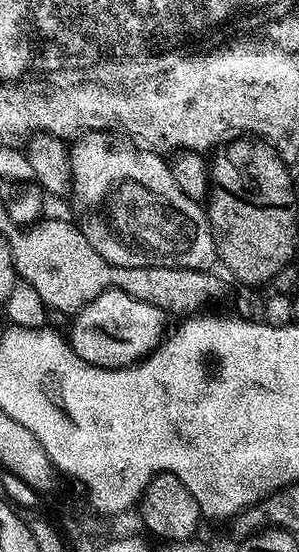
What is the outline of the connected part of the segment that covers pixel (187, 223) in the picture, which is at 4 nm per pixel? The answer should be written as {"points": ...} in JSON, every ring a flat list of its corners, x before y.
{"points":[[91,131,81,134,70,150,73,216,84,239,108,263,120,267,213,266,210,264,215,264,216,250,207,210,184,195,176,185,171,166,162,162,157,152,117,139,122,140,110,131]]}

